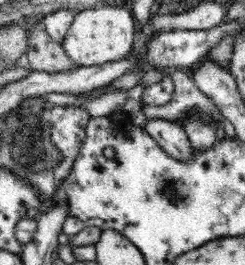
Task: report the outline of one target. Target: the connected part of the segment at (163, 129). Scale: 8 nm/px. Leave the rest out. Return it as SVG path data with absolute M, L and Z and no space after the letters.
M148 118L143 128L174 159L187 162L192 157L194 148L180 124L161 118Z

